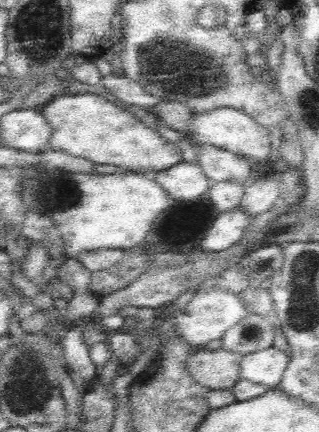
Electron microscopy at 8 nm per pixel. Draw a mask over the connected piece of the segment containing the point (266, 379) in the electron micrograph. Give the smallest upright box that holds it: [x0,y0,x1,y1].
[240,346,290,388]

